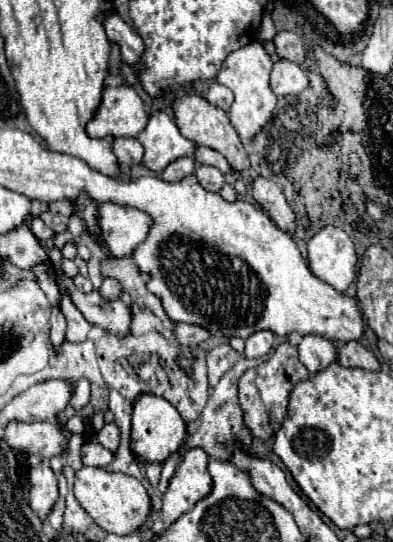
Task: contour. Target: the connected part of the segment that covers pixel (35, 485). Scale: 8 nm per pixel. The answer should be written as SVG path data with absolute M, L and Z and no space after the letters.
M47 460L29 468L29 504L33 512L45 520L57 500L57 478Z

